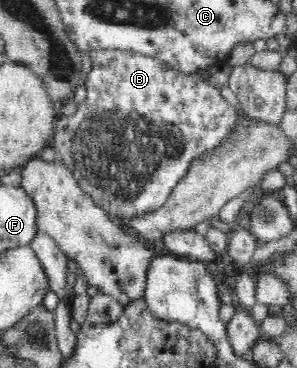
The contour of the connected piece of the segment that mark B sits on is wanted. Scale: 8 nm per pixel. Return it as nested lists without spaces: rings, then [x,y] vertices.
[[[97,49],[89,52],[91,71],[84,75],[87,99],[72,116],[56,120],[51,144],[60,161],[80,180],[81,188],[114,219],[139,218],[165,204],[191,162],[218,145],[232,127],[232,107],[200,73],[185,74],[134,50]]]

